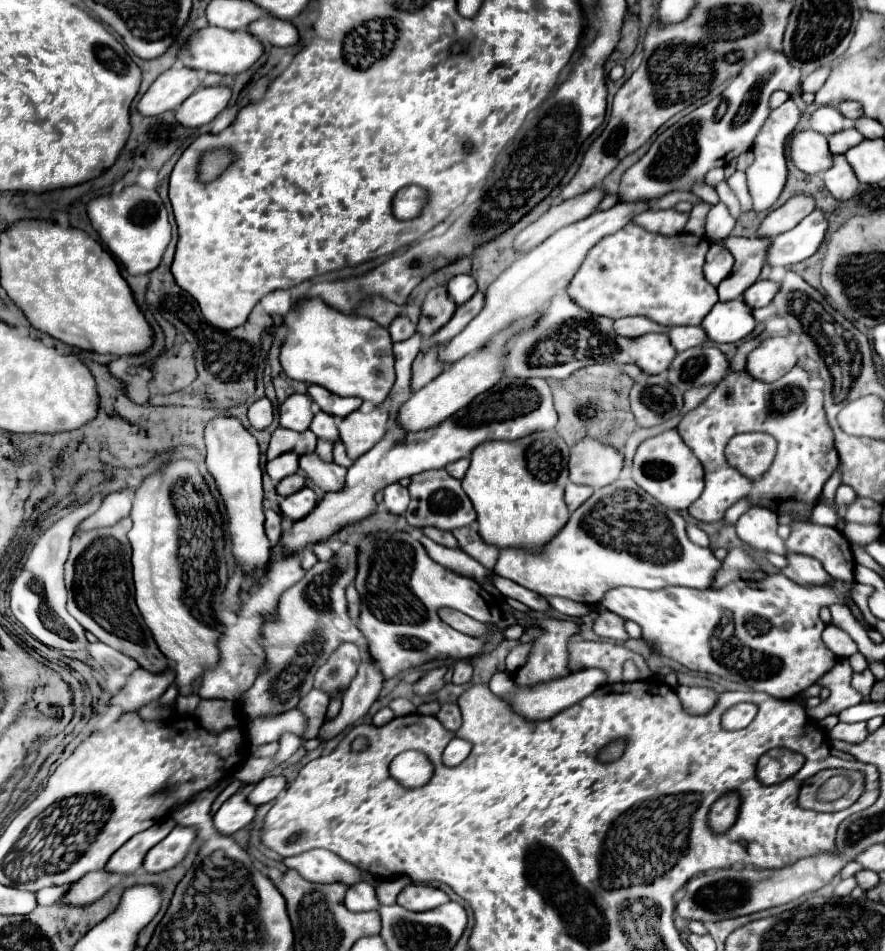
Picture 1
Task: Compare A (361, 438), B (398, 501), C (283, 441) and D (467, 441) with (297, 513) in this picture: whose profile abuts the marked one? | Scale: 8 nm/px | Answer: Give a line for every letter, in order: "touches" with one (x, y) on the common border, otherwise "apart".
A: apart
B: apart
C: apart
D: touches (307, 513)

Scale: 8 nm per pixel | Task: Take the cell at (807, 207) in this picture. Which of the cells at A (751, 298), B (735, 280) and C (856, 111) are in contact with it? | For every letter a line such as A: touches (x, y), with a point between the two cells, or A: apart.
A: apart
B: touches (763, 237)
C: apart

